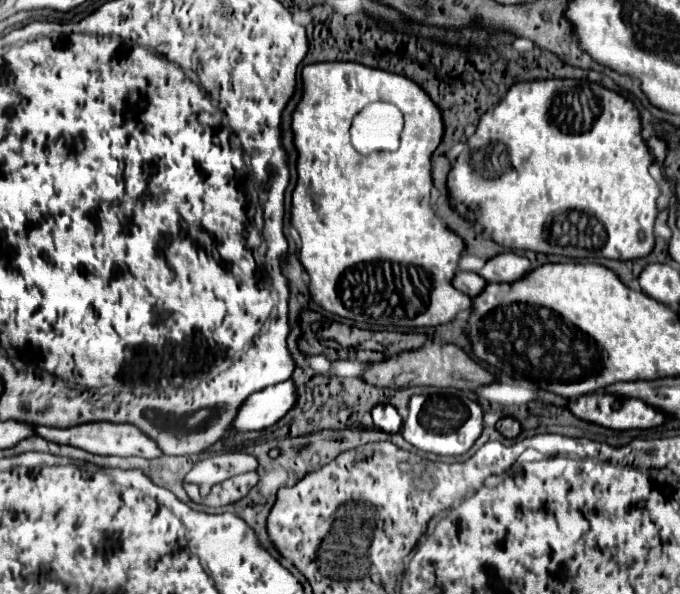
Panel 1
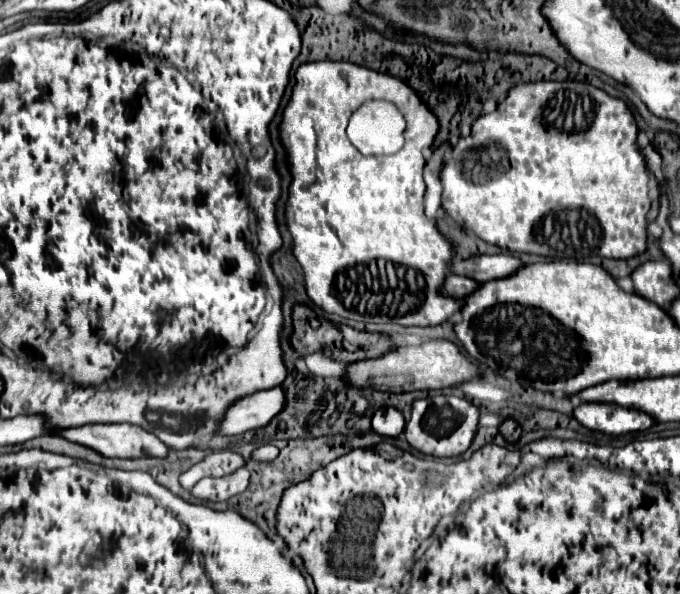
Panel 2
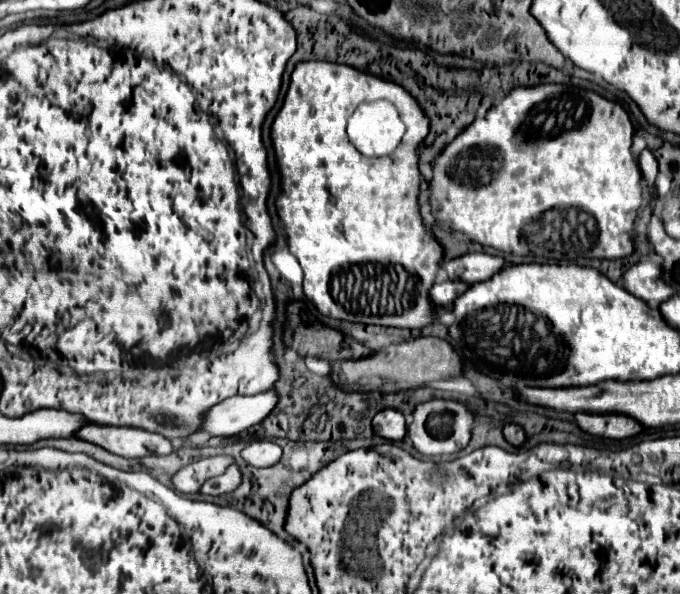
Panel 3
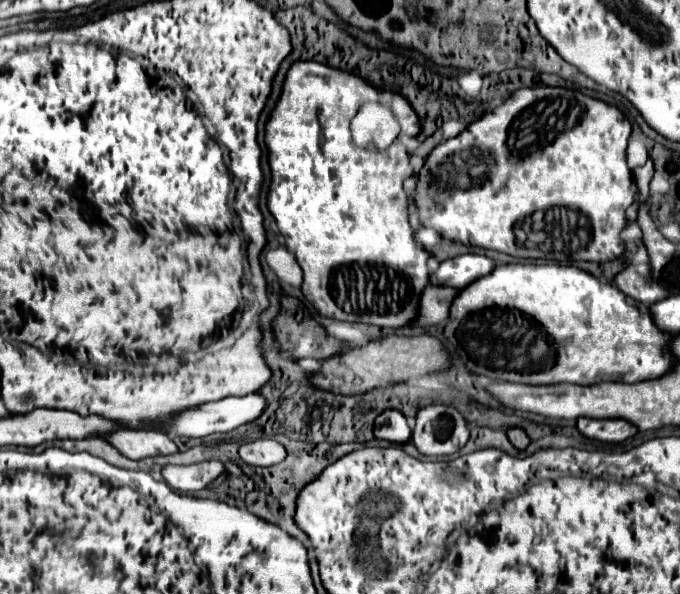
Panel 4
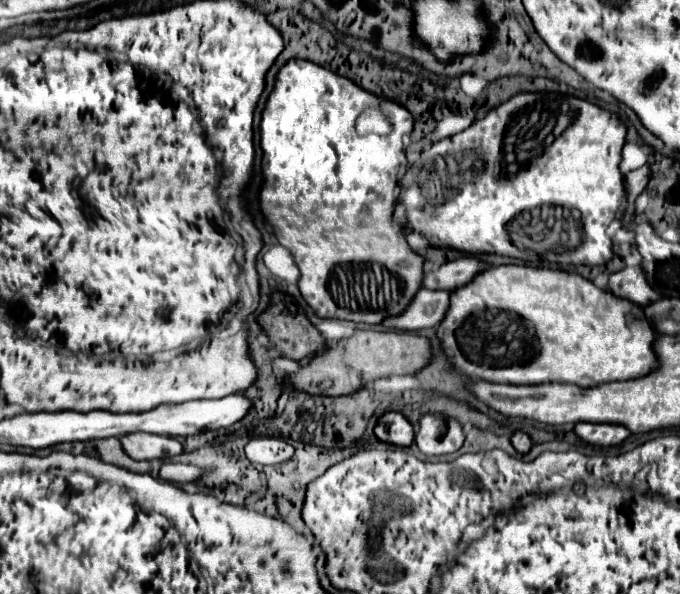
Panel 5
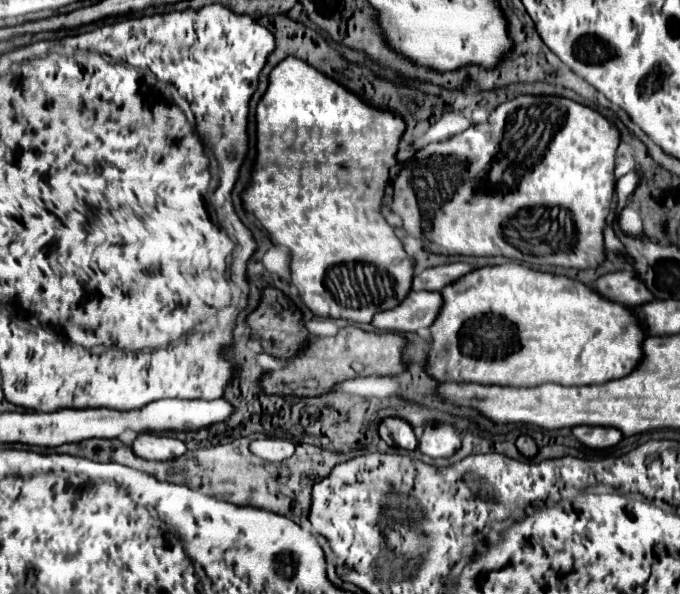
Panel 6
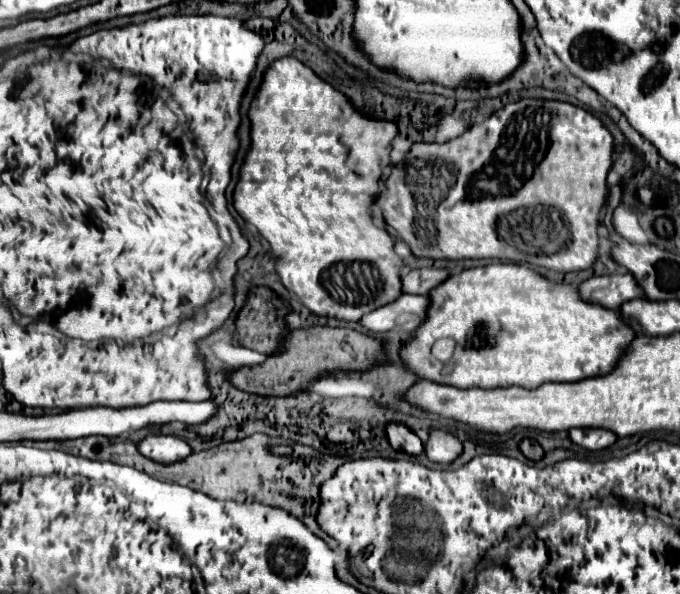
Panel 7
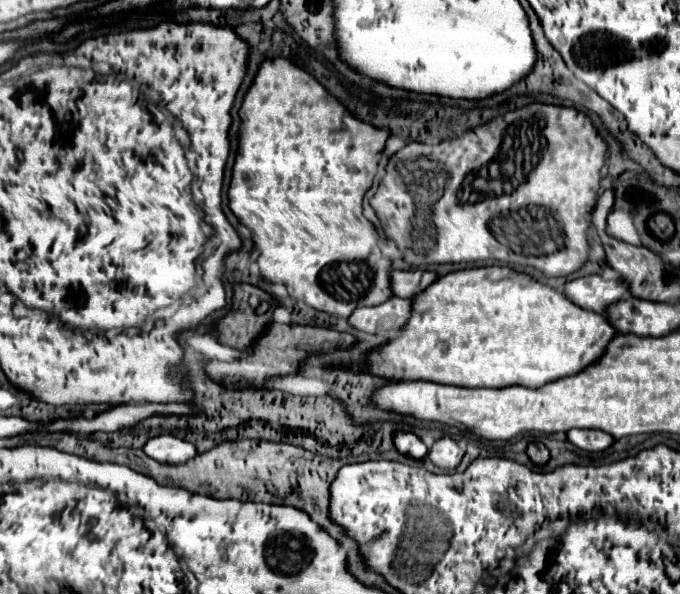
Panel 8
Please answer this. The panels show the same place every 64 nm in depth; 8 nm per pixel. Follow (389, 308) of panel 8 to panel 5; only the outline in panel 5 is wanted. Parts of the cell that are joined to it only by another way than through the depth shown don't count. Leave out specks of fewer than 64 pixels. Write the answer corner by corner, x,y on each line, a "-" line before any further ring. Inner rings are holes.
422,288
416,294
416,298
412,300
410,310
404,312
412,320
402,320
402,318
394,316
392,320
384,320
384,326
398,328
398,330
434,328
434,326
438,326
444,320
448,306
450,306
450,292
448,290
428,290
428,288

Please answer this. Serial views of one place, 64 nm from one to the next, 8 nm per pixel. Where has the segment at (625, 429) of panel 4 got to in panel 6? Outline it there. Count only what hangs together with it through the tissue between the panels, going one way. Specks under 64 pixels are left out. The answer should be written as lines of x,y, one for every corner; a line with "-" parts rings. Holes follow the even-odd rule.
576,426
572,432
582,444
590,448
610,448
622,440
622,432
608,426

